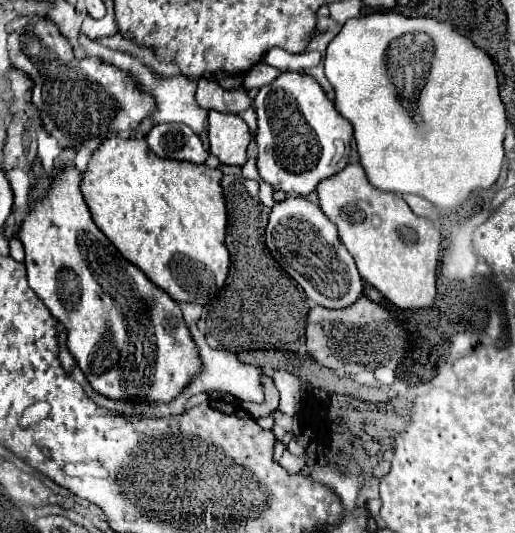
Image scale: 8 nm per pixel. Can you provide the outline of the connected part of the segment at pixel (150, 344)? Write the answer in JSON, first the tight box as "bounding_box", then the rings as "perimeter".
{"bounding_box":[19,165,199,403],"perimeter":[[[75,165],[63,167],[51,177],[45,197],[35,199],[21,223],[19,239],[25,247],[29,287],[47,305],[51,315],[67,327],[69,351],[97,393],[111,399],[167,403],[179,395],[191,375],[199,371],[197,347],[185,325],[179,303],[151,283],[139,267],[129,263],[93,223],[79,183],[79,169]]]}

